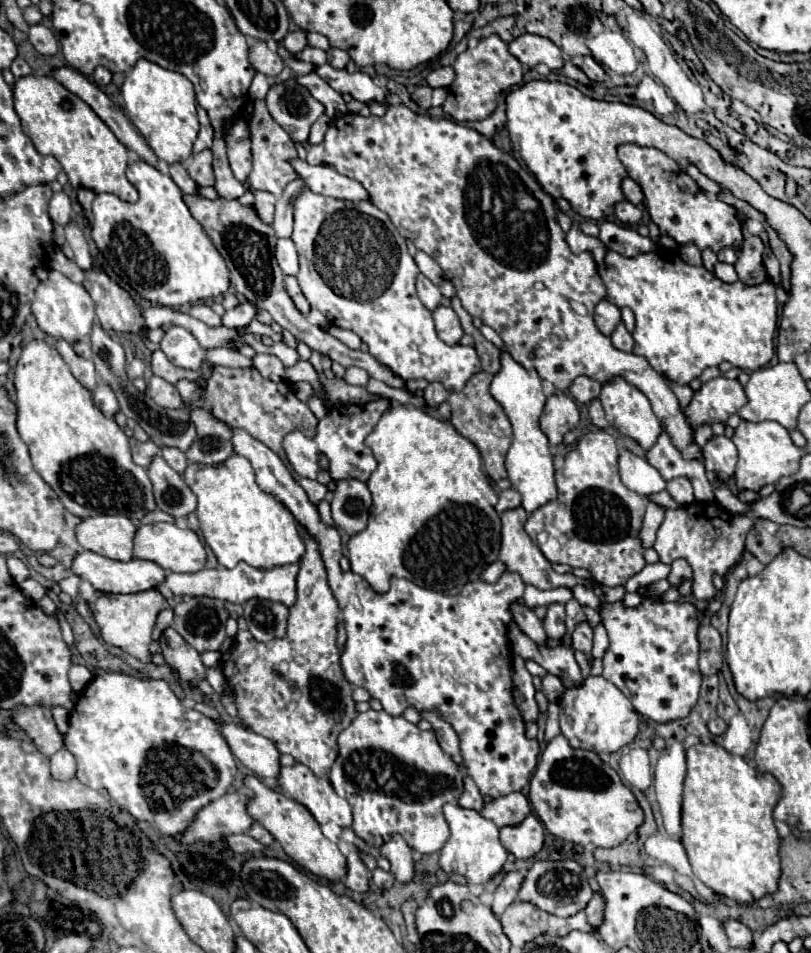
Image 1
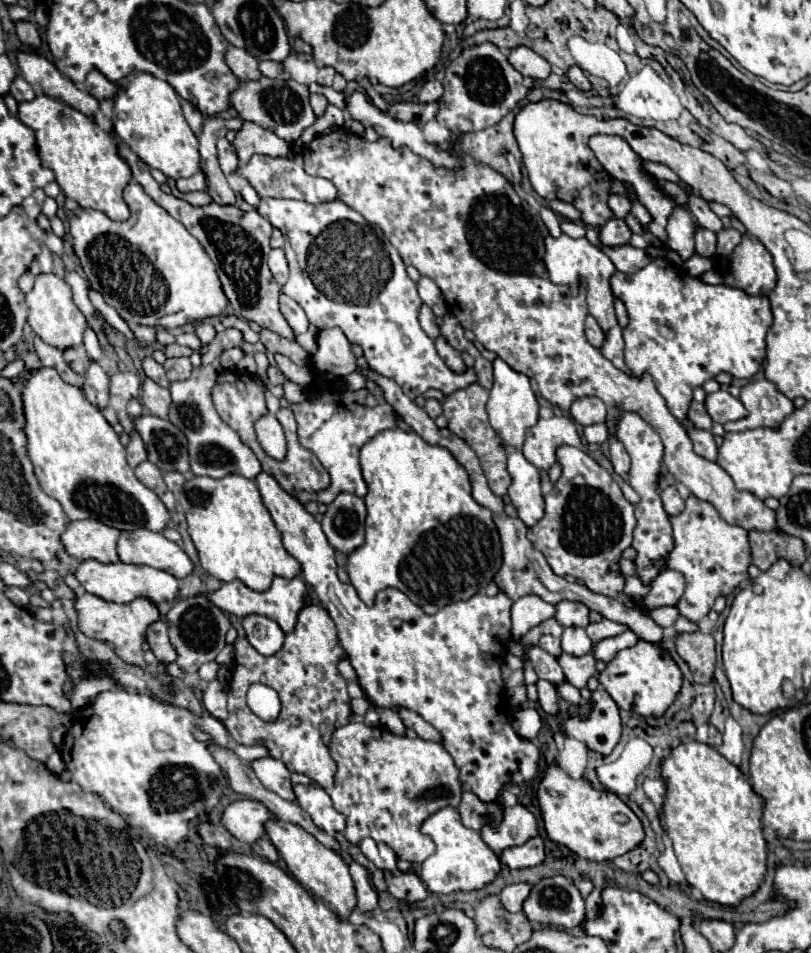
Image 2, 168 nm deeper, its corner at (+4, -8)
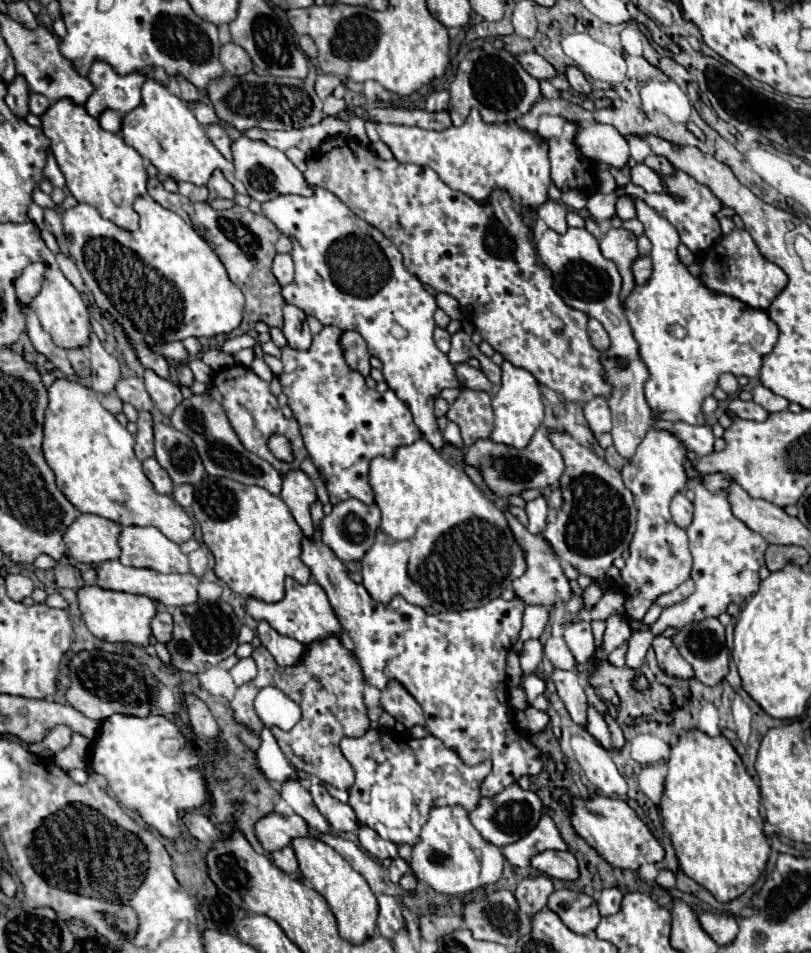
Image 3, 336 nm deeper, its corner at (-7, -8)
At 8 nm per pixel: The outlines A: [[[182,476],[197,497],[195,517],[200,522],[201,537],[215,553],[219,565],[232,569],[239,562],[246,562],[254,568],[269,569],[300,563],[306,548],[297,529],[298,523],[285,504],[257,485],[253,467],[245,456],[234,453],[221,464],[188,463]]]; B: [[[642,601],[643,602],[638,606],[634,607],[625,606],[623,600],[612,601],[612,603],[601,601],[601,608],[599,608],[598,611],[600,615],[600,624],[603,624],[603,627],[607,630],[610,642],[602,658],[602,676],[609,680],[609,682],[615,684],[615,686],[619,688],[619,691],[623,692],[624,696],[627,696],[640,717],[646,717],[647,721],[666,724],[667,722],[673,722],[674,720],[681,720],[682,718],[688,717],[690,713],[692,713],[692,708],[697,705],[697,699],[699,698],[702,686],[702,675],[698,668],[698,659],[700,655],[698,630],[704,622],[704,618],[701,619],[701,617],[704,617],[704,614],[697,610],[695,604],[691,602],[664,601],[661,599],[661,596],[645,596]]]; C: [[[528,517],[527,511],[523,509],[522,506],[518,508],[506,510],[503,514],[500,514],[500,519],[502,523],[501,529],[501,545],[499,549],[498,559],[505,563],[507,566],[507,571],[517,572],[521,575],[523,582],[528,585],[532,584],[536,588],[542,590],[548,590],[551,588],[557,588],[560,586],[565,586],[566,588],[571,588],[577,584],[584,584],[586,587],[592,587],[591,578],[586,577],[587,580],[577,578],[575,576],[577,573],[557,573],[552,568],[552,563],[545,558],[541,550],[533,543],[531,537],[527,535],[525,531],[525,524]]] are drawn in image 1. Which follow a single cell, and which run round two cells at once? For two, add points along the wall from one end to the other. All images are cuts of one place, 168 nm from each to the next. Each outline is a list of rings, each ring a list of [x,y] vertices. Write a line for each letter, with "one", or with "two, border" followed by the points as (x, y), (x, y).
A: one
B: one
C: one

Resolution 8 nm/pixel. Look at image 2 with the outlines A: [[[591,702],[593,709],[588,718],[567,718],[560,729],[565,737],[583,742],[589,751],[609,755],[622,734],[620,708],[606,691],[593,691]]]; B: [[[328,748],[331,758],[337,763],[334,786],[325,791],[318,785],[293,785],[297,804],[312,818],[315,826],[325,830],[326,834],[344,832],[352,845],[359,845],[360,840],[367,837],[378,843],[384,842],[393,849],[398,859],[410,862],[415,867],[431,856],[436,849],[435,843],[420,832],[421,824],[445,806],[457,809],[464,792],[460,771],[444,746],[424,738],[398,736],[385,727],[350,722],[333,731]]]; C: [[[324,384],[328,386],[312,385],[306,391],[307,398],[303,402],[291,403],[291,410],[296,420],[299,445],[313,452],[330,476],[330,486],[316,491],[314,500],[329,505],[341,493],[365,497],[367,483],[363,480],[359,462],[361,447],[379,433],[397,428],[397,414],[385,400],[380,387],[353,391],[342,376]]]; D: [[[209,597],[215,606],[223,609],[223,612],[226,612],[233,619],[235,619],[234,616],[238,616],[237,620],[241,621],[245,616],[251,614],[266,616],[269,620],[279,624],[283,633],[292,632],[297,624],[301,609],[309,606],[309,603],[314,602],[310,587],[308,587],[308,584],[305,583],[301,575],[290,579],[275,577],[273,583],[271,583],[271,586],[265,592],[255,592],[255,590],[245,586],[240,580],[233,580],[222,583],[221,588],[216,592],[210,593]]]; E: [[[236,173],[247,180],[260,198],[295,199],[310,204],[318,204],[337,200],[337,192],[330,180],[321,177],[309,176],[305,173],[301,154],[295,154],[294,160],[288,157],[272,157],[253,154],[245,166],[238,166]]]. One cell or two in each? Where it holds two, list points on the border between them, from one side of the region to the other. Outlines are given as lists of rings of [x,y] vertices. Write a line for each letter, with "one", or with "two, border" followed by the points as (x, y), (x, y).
A: one
B: two, border (328, 791), (327, 793), (332, 805), (345, 818), (344, 831)
C: one
D: one
E: one

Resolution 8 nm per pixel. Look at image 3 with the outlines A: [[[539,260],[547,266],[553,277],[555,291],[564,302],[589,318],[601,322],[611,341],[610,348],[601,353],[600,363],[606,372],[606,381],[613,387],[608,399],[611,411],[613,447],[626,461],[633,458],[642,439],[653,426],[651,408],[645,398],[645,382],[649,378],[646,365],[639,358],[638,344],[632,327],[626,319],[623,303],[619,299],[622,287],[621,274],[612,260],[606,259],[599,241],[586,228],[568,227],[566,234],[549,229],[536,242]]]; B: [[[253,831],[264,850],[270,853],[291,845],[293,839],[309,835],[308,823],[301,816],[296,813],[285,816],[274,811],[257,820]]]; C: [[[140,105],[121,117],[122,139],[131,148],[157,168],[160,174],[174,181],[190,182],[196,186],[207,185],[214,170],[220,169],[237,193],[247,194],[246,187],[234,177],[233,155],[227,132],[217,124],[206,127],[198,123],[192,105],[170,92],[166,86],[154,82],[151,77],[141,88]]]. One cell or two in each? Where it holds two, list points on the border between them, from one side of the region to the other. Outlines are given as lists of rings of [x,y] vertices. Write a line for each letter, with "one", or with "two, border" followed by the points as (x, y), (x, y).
A: one
B: one
C: two, border (205, 127), (204, 130), (210, 142), (228, 160), (232, 161)

